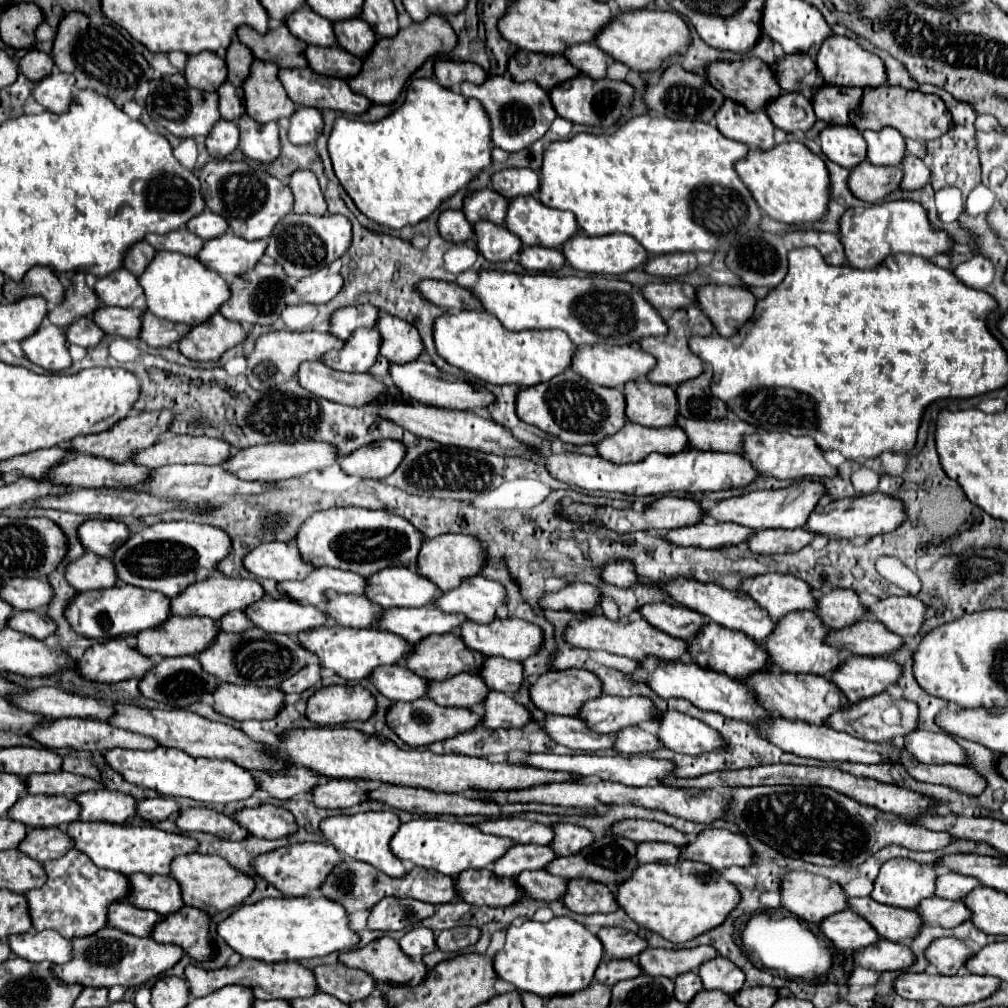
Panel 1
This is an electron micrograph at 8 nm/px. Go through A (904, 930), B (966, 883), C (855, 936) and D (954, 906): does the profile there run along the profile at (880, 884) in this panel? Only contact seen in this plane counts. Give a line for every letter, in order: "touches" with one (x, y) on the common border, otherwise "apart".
A: touches (890, 905)
B: touches (934, 885)
C: apart
D: touches (924, 899)

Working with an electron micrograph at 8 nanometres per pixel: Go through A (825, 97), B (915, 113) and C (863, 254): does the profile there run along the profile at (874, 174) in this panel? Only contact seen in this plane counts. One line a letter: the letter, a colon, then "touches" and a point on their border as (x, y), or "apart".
A: apart
B: apart
C: touches (878, 202)

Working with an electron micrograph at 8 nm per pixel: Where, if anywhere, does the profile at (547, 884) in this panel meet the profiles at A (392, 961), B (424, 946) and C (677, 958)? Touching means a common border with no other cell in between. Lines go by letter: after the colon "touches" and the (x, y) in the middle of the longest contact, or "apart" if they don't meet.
A: apart
B: apart
C: apart

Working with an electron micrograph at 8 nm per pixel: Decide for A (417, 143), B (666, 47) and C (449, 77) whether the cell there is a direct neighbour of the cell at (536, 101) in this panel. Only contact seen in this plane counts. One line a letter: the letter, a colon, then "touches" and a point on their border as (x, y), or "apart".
A: touches (485, 111)
B: apart
C: touches (473, 83)

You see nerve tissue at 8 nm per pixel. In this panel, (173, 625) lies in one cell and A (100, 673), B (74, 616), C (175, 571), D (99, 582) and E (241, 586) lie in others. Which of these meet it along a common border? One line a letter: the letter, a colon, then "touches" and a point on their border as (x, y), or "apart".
A: touches (143, 654)
B: touches (155, 627)
C: apart
D: apart
E: touches (195, 615)

